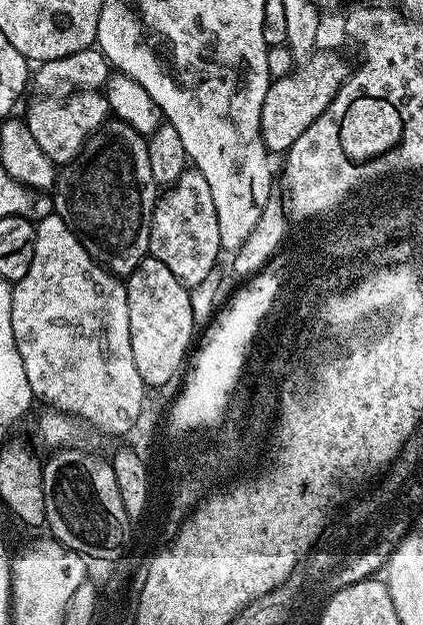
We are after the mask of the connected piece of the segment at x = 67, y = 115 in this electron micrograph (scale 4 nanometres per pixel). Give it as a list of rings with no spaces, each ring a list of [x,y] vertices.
[[[85,89],[80,93],[69,93],[66,99],[49,99],[53,97],[37,97],[29,107],[29,112],[23,115],[29,126],[31,137],[35,137],[39,149],[47,153],[54,165],[69,163],[84,147],[89,136],[97,134],[110,118],[109,103],[104,94],[97,89]]]

